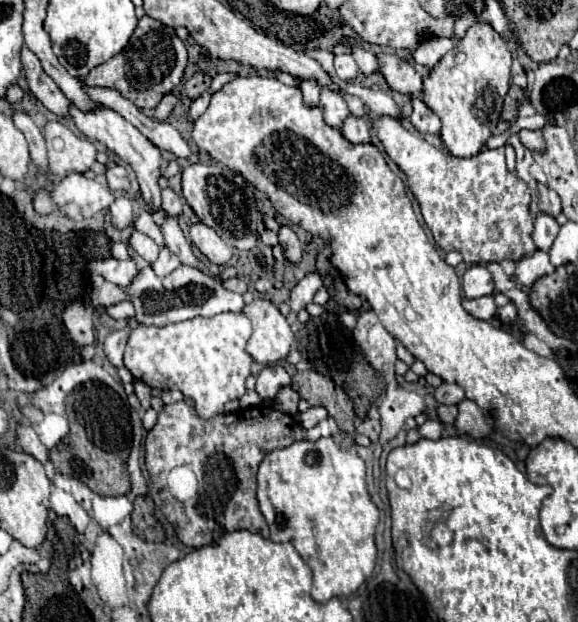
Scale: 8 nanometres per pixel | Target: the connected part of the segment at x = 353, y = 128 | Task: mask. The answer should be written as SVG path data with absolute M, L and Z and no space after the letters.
M346 118L342 126L342 136L352 144L370 144L370 128L362 118Z

